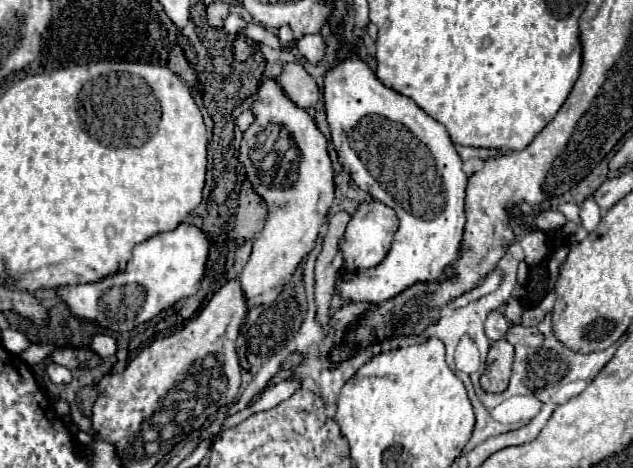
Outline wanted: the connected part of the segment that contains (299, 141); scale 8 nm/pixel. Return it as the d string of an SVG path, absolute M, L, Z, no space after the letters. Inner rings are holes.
M274 78L260 80L256 100L250 112L254 114L254 122L242 136L238 160L244 166L246 178L252 182L254 192L266 202L268 218L266 218L264 230L254 240L252 254L240 274L240 286L242 286L242 292L246 294L246 304L258 306L264 302L272 302L282 292L284 284L292 278L298 264L314 248L320 226L324 224L328 208L334 200L334 174L332 174L332 162L328 156L328 140L318 130L314 116L302 110L298 104L290 102L290 98L286 98L286 92Z

